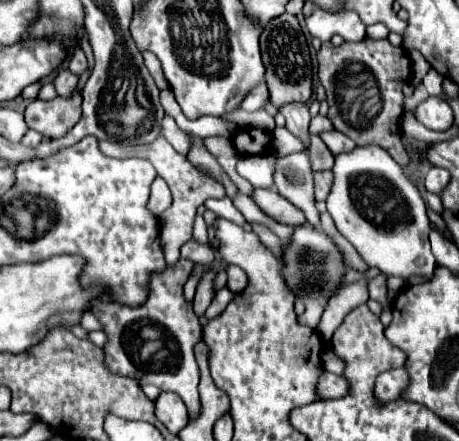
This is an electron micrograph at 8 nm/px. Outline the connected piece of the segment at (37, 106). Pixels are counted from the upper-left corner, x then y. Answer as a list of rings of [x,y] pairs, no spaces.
[[[75,91],[71,99],[55,97],[43,103],[29,103],[25,109],[25,121],[29,129],[39,131],[47,139],[63,137],[81,117],[81,95]]]

